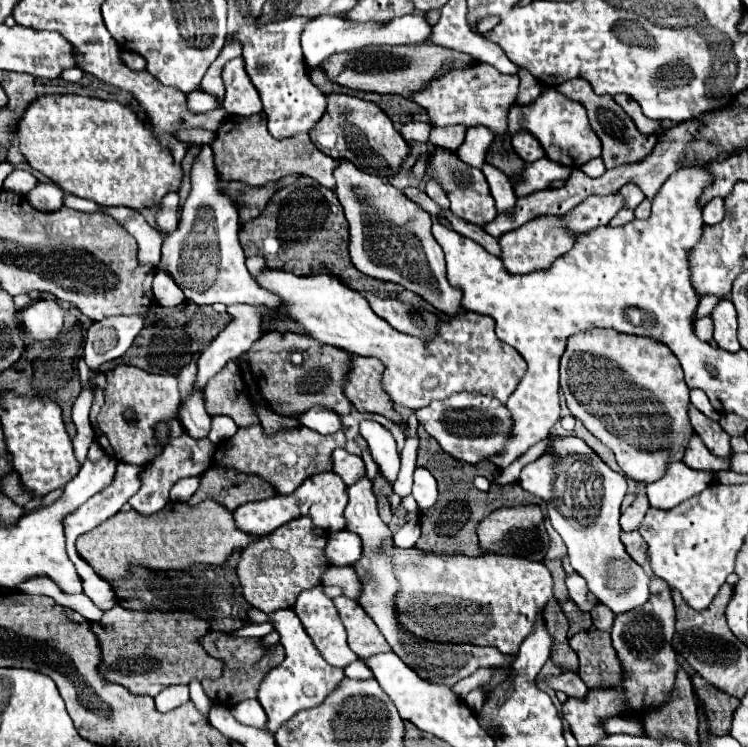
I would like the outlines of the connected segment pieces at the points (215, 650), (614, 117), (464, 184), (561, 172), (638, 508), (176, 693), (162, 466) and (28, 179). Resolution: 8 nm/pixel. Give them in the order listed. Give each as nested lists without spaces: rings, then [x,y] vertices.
[[[207,632],[201,638],[201,646],[205,648],[205,652],[209,652],[209,656],[219,658],[225,664],[225,674],[221,678],[203,680],[201,684],[203,684],[203,690],[213,704],[221,704],[227,708],[233,708],[233,704],[239,704],[241,700],[257,698],[257,688],[259,688],[261,680],[267,676],[267,672],[271,668],[275,668],[285,658],[283,646],[275,646],[273,652],[271,650],[265,652],[255,638],[229,638],[223,632]]]
[[[569,80],[569,82],[563,82],[561,86],[557,86],[557,90],[571,98],[571,100],[577,100],[585,106],[587,110],[587,116],[589,116],[589,122],[595,130],[595,134],[599,136],[599,140],[603,142],[603,154],[601,158],[605,160],[605,166],[607,170],[611,168],[619,168],[619,166],[625,166],[625,164],[635,164],[635,162],[641,162],[645,156],[649,156],[657,144],[657,136],[643,136],[643,132],[637,130],[637,126],[633,124],[633,120],[625,114],[625,110],[617,108],[615,100],[611,96],[597,96],[589,82],[585,80]]]
[[[435,148],[435,156],[431,160],[431,164],[425,164],[425,160],[419,160],[419,164],[413,168],[415,174],[421,174],[425,170],[431,170],[431,174],[441,180],[449,200],[451,200],[451,210],[471,222],[471,224],[477,224],[477,226],[485,226],[489,220],[493,220],[497,216],[497,208],[495,208],[495,200],[489,192],[489,184],[485,182],[485,176],[481,170],[477,168],[471,168],[467,166],[465,162],[461,162],[453,152],[447,152],[443,148]]]
[[[541,158],[525,168],[525,178],[515,186],[517,196],[527,196],[537,190],[547,190],[549,184],[569,178],[571,170],[567,166],[561,166],[549,158]]]
[[[637,484],[639,488],[639,494],[635,498],[635,502],[621,514],[621,528],[625,532],[631,532],[631,530],[637,530],[645,518],[645,512],[649,508],[649,502],[647,502],[647,496],[645,496],[645,484]]]
[[[173,686],[173,688],[163,688],[155,696],[155,706],[159,712],[169,712],[189,700],[189,688],[187,686]]]
[[[185,432],[177,438],[171,438],[169,444],[165,446],[165,450],[153,460],[153,464],[143,472],[141,476],[141,488],[139,492],[129,500],[131,508],[137,510],[139,514],[155,514],[159,512],[167,502],[169,502],[169,490],[171,486],[181,480],[181,478],[187,478],[187,476],[199,476],[203,474],[211,464],[211,458],[213,458],[213,452],[215,452],[215,444],[211,444],[207,438],[205,440],[193,440],[189,438]]]
[[[13,170],[3,182],[3,190],[19,194],[19,196],[25,196],[35,184],[37,184],[37,178],[31,172],[27,172],[27,170]]]

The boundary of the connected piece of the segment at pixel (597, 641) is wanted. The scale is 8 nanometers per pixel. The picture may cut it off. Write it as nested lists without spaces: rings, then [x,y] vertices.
[[[585,630],[577,632],[569,638],[569,646],[579,656],[579,676],[587,684],[587,688],[597,686],[613,686],[621,680],[621,664],[617,658],[617,652],[611,646],[609,632],[597,632],[597,630]]]

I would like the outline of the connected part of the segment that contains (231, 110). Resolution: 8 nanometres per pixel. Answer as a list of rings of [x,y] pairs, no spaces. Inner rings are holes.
[[[233,58],[223,66],[223,84],[225,84],[225,100],[223,108],[231,116],[251,116],[263,110],[259,94],[245,72],[243,58]]]

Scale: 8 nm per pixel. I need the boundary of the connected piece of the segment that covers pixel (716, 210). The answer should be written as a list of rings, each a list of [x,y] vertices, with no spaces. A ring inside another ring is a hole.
[[[713,198],[709,204],[705,204],[703,208],[703,220],[705,224],[717,224],[723,220],[725,216],[725,204],[723,204],[723,198]]]

